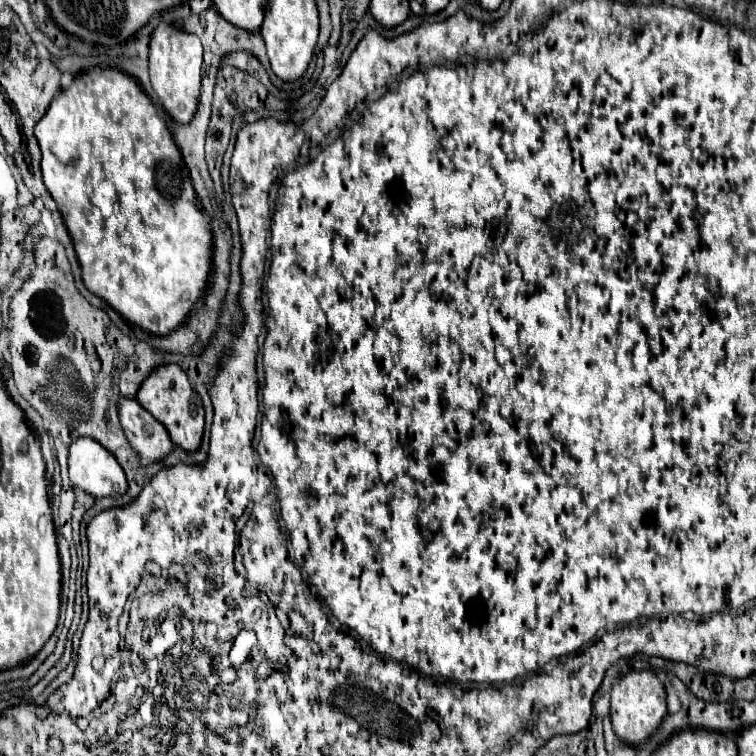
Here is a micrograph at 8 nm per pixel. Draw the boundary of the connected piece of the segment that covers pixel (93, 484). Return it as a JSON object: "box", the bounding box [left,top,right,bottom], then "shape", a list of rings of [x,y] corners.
{"box":[68,438,128,498],"shape":[[[76,438],[70,446],[68,472],[74,486],[94,498],[122,496],[128,490],[122,466],[92,438]]]}

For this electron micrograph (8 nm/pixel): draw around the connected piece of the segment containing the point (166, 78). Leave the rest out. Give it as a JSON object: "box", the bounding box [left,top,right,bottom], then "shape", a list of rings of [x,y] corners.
{"box":[150,22,202,124],"shape":[[[160,22],[150,38],[150,80],[164,110],[180,124],[188,124],[198,108],[202,80],[202,44],[198,36]]]}

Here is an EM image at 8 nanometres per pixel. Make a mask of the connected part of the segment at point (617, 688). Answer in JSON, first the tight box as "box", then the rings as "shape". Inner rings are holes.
{"box":[610,672,666,746],"shape":[[[628,672],[624,674],[614,686],[612,686],[612,706],[610,706],[610,718],[616,736],[626,742],[628,746],[638,746],[644,740],[648,740],[662,724],[666,710],[666,688],[656,678],[654,672]]]}

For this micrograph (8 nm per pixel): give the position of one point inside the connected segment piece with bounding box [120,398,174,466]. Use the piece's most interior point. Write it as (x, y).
(150, 441)

